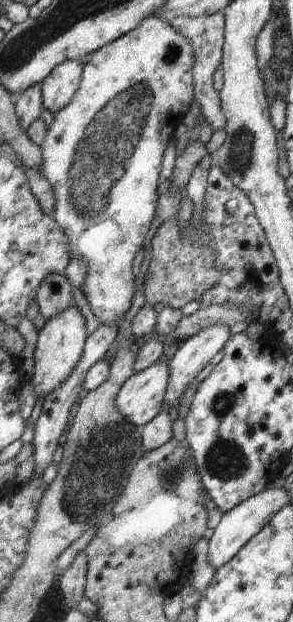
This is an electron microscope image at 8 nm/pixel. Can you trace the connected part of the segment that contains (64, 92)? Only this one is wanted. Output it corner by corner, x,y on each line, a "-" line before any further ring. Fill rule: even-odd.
69,59
56,66
43,81
42,99
44,110
58,113
73,98
80,85
83,65
77,60

